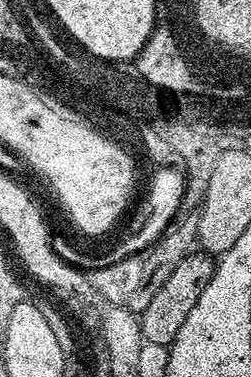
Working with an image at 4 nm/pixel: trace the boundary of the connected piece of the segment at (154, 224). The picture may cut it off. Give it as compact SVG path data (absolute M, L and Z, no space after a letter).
M161 166L156 169L154 179L148 182L147 197L142 201L144 213L142 215L142 223L132 231L126 232L116 243L113 249L110 249L102 254L88 253L82 248L76 248L75 245L66 238L58 235L51 236L51 245L62 259L65 259L72 265L79 268L96 268L104 267L108 264L114 264L122 258L130 255L139 254L149 248L151 242L156 240L174 220L181 210L181 199L184 193L185 177L181 170L170 166Z

